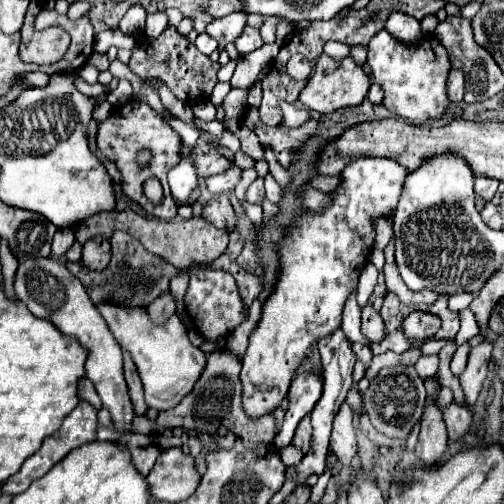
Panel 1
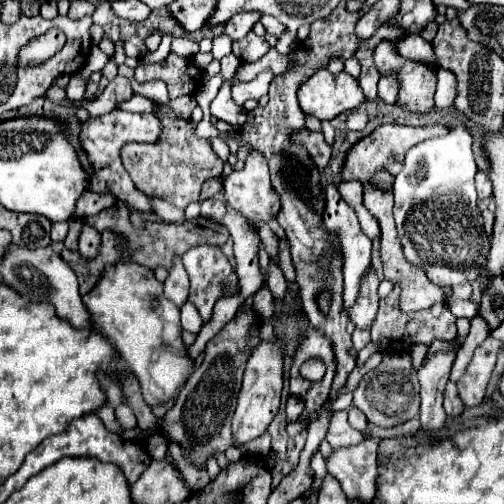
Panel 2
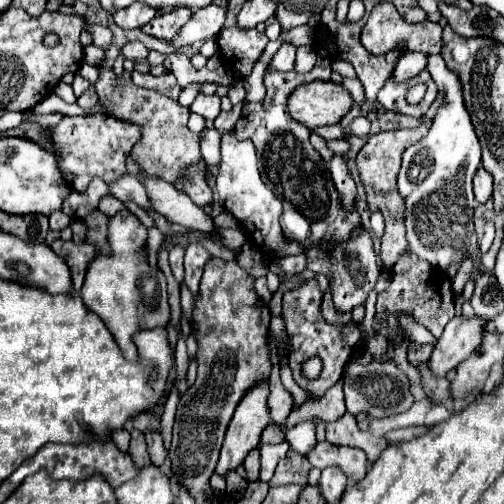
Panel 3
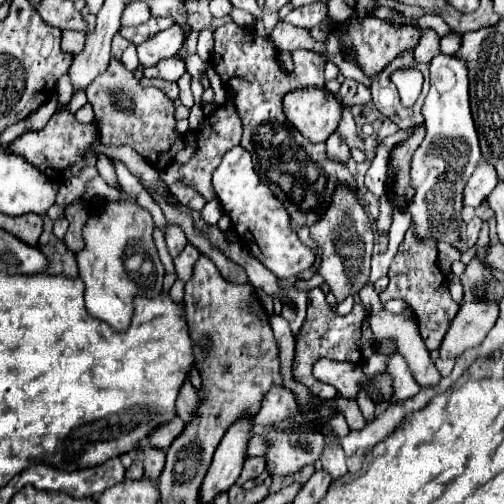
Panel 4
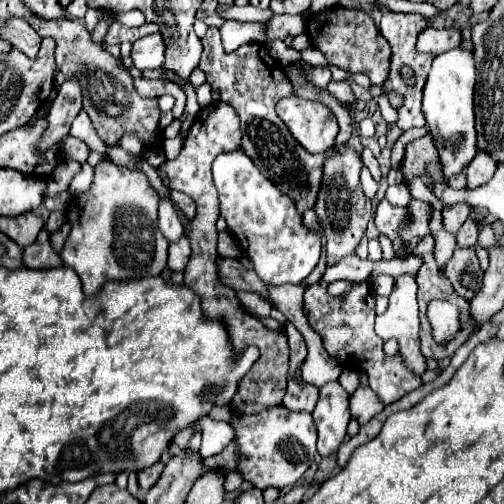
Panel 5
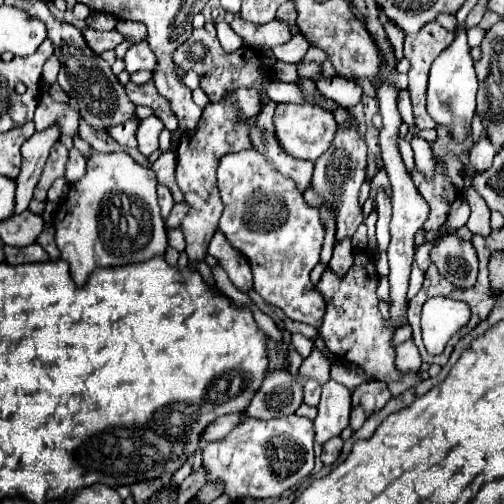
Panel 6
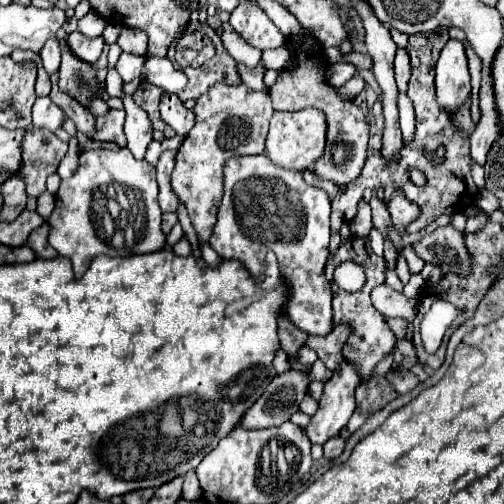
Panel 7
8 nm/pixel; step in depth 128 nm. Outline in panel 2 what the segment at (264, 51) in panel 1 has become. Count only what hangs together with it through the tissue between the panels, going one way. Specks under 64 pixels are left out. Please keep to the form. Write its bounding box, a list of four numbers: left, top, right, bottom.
[210,78,246,126]

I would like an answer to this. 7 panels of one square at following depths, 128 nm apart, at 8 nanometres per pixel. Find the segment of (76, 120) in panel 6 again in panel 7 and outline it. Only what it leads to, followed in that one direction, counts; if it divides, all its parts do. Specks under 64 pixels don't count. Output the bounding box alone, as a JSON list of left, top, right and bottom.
[32,96,66,132]

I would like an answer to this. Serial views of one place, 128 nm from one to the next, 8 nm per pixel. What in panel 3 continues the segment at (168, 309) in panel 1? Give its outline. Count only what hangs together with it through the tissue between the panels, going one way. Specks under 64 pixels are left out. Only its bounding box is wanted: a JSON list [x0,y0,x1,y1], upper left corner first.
[170,248,184,284]

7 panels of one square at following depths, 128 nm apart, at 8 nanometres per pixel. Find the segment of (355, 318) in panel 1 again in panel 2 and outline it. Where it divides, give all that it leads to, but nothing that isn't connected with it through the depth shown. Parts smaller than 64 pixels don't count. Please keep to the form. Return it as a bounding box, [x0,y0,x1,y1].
[322,186,372,310]

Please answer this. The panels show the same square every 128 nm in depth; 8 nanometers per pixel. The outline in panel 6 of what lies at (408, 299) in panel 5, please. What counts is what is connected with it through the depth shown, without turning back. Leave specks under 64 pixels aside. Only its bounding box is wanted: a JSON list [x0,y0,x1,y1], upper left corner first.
[378,84,430,328]

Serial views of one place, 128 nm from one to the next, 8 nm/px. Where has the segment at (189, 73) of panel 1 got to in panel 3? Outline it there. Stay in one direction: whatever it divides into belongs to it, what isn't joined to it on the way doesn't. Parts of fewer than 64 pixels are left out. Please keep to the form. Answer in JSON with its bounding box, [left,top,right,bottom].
[132,70,182,100]

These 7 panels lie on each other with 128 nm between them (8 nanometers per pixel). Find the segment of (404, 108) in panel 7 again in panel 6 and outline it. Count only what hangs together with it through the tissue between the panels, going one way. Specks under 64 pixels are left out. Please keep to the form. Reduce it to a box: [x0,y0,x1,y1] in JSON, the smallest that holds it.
[410,136,434,178]

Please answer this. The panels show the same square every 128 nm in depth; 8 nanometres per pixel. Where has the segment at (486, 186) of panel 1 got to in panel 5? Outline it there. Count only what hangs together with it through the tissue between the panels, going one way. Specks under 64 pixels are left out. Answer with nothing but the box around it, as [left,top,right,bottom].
[442,152,496,232]

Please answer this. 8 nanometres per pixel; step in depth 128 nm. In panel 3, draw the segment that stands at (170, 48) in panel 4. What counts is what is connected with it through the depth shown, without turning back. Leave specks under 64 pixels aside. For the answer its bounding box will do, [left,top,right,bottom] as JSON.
[121,4,228,61]

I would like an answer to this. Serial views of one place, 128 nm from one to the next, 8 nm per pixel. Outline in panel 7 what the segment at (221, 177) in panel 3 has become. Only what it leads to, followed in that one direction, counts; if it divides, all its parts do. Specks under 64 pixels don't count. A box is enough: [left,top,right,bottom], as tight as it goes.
[210,156,332,336]

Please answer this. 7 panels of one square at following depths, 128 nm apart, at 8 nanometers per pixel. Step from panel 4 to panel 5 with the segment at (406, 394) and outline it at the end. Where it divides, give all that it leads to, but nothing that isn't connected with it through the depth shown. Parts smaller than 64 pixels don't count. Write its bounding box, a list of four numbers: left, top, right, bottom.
[284,282,422,412]

